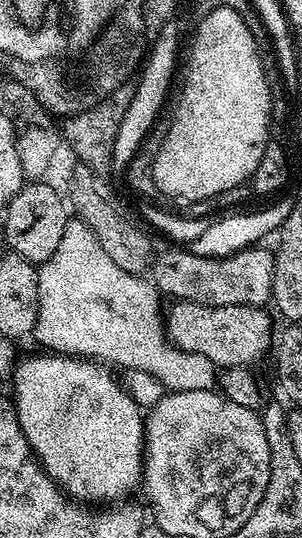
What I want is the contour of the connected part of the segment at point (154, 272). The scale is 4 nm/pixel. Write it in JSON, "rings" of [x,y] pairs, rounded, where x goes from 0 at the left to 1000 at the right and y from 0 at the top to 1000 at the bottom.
{"rings":[[[570,459],[546,470],[520,468],[497,494],[497,515],[520,539],[546,554],[586,559],[639,559],[659,567],[854,567],[884,569],[901,559],[901,528],[914,480],[897,461],[815,461],[738,480],[672,480],[609,459]]]}

